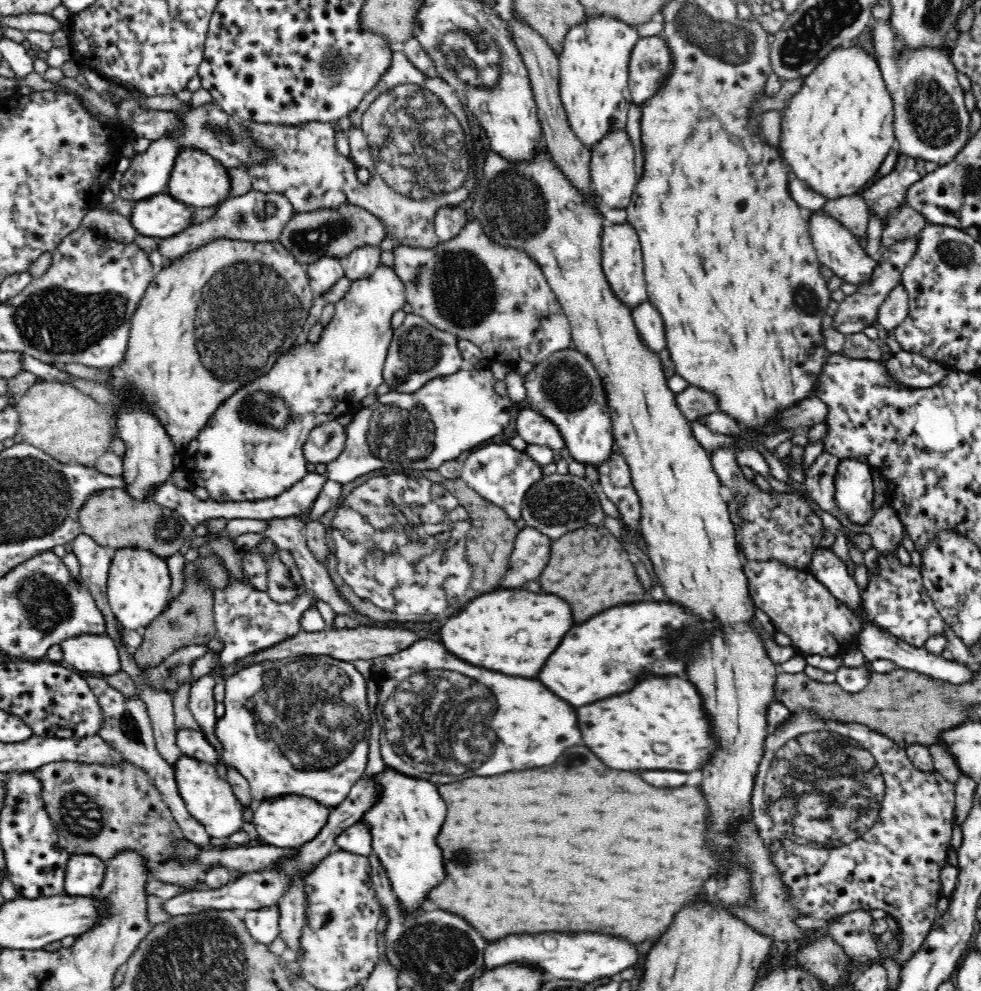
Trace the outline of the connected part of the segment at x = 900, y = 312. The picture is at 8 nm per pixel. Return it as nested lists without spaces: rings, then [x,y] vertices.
[[[898,282],[898,285],[888,292],[884,302],[880,304],[877,321],[887,331],[894,331],[898,326],[901,326],[901,322],[908,316],[908,313],[908,293],[901,282]]]

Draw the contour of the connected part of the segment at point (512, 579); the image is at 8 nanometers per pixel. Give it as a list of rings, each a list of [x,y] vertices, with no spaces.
[[[522,528],[511,551],[510,570],[506,572],[504,588],[522,588],[528,580],[536,580],[548,564],[550,544],[550,537],[536,528]]]

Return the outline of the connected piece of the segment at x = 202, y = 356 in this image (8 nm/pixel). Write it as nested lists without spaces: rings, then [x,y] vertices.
[[[220,237],[187,252],[173,263],[165,265],[158,274],[154,275],[153,280],[150,281],[150,286],[146,289],[138,308],[131,318],[131,330],[126,357],[117,366],[110,369],[112,373],[110,380],[102,382],[102,384],[110,386],[114,391],[116,413],[118,412],[118,408],[126,402],[122,394],[125,392],[133,392],[133,394],[139,392],[137,400],[143,400],[143,404],[147,408],[150,408],[150,406],[153,407],[151,409],[153,410],[152,413],[156,414],[156,417],[162,421],[162,427],[166,427],[166,434],[172,437],[176,453],[180,452],[193,438],[198,436],[198,433],[205,427],[210,416],[217,411],[217,408],[222,406],[228,398],[232,398],[241,389],[240,386],[244,382],[255,381],[258,377],[268,373],[282,354],[286,354],[288,350],[299,343],[314,297],[315,295],[309,285],[307,271],[304,271],[304,268],[302,268],[294,256],[278,241],[250,242]]]

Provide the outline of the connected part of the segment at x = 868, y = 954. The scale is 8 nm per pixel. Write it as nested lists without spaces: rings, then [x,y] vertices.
[[[854,910],[834,917],[823,930],[854,959],[871,959],[874,966],[882,965],[880,948],[873,940],[870,910]]]

